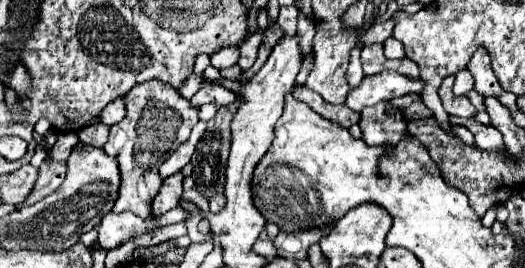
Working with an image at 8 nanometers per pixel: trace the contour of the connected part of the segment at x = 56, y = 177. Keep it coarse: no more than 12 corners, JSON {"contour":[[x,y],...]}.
{"contour":[[46,158],[30,198],[34,204],[64,182],[66,162]]}

